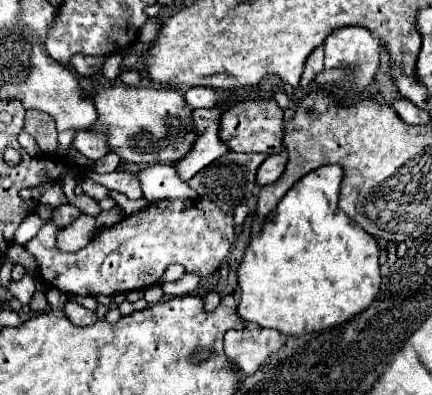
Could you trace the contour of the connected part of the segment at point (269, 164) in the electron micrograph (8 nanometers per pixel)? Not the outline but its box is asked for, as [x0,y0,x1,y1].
[256,152,286,186]

